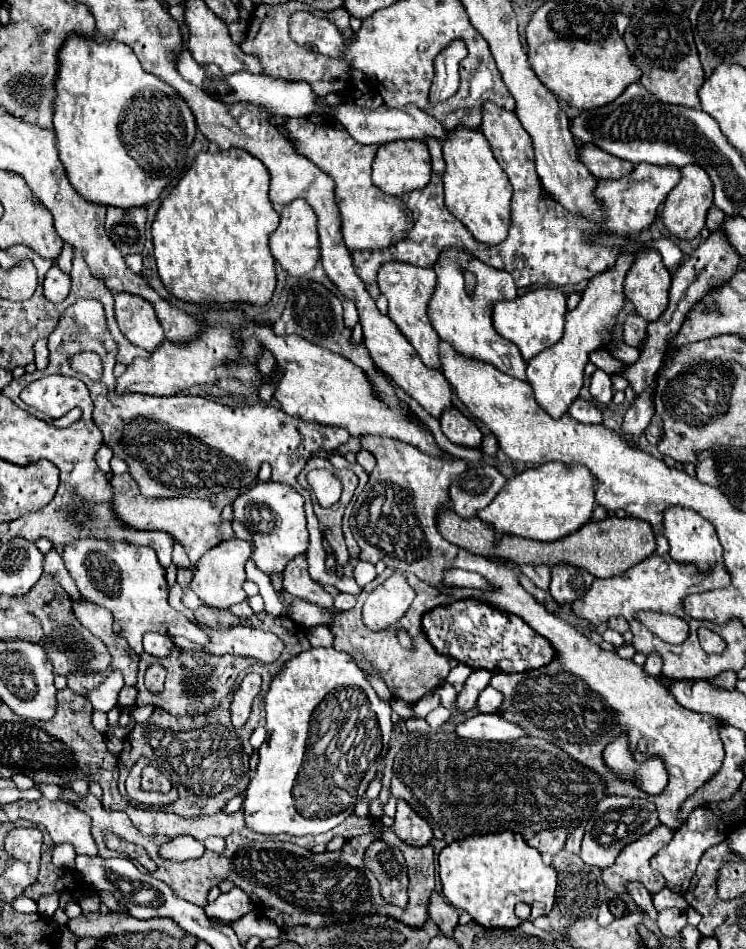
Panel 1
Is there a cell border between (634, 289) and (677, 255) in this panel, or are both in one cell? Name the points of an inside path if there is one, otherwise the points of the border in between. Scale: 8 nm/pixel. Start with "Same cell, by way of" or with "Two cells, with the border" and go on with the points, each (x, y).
Two cells, with the border (641, 248), (656, 248), (661, 253), (663, 264), (672, 273)

